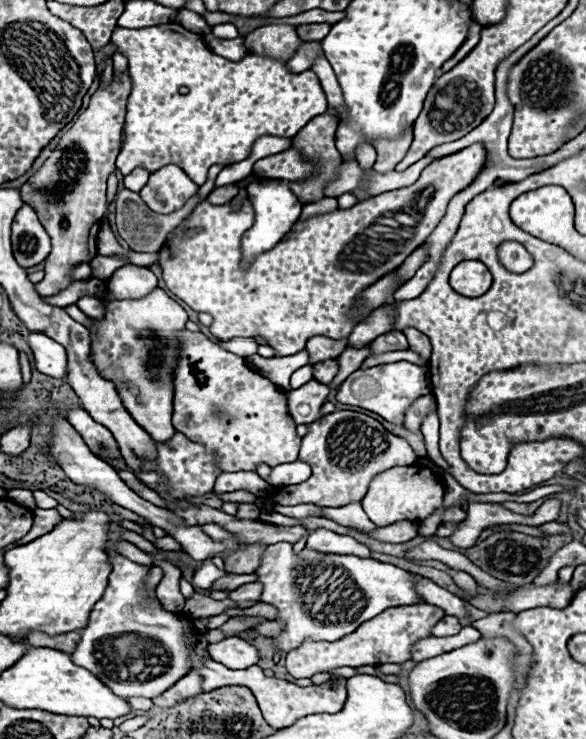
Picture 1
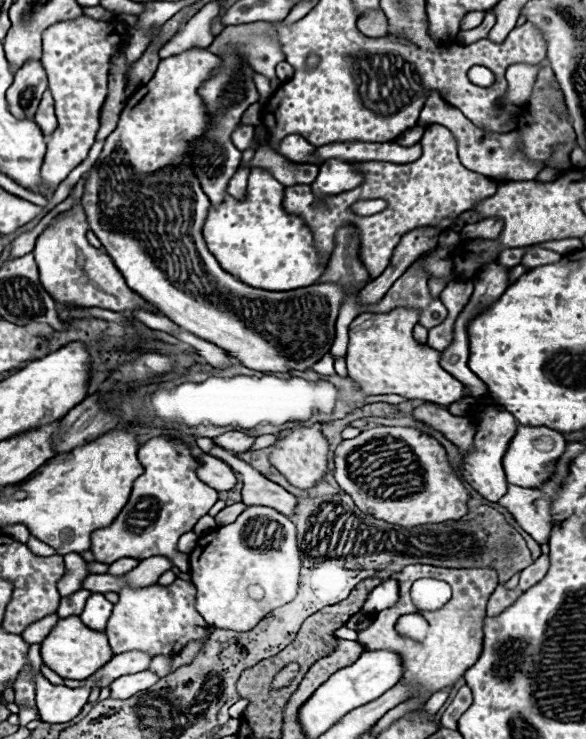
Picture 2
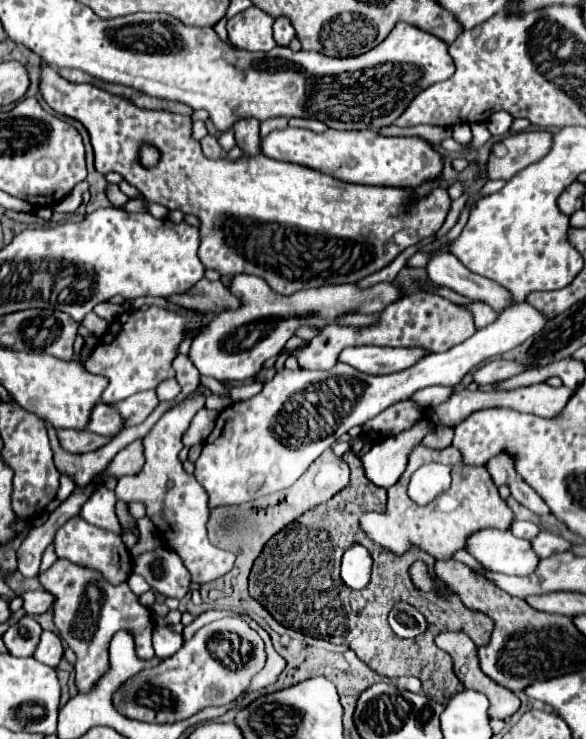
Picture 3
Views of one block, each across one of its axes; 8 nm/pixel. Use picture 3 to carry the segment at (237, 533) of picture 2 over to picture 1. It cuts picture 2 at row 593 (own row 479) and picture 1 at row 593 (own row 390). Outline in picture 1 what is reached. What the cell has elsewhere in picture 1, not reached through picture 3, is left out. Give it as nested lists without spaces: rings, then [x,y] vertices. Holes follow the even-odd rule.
[[[278,542],[268,546],[262,552],[260,566],[254,570],[256,582],[264,586],[260,594],[260,602],[272,604],[278,614],[274,620],[284,622],[284,630],[278,636],[270,636],[276,650],[296,650],[302,642],[314,640],[314,642],[336,642],[348,634],[352,634],[360,624],[372,620],[380,612],[396,606],[408,606],[416,604],[420,596],[414,592],[414,582],[410,572],[378,562],[374,558],[358,558],[352,554],[322,554],[310,548],[304,548],[302,552],[294,554],[292,562],[292,544],[290,542]],[[340,580],[340,596],[336,602],[328,602],[320,614],[324,614],[324,620],[318,620],[312,612],[312,594],[318,592],[332,592],[334,582]]]

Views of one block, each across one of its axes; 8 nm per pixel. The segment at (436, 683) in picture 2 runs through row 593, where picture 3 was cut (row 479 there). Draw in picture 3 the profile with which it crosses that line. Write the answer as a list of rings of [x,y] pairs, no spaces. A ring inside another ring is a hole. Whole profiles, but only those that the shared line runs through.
[[[416,446],[410,454],[410,462],[402,478],[388,488],[388,504],[382,514],[378,512],[366,512],[360,518],[360,528],[382,548],[390,550],[396,556],[402,556],[412,546],[424,550],[434,560],[452,560],[452,556],[458,550],[466,548],[466,542],[472,534],[496,528],[496,530],[510,530],[514,514],[508,508],[508,504],[500,498],[498,486],[490,480],[486,466],[464,466],[464,458],[460,456],[460,450],[454,446],[448,446],[444,450],[432,450],[424,446]],[[426,462],[442,462],[452,468],[452,484],[446,492],[438,494],[430,504],[420,506],[416,504],[408,492],[406,484],[410,480],[410,472],[418,470]]]

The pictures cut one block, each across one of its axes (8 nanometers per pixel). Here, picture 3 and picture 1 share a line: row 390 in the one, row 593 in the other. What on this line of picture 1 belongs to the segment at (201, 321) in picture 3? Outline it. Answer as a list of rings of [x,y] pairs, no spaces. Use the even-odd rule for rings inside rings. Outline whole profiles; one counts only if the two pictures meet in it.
[[[110,556],[110,562],[112,562],[112,572],[108,588],[102,600],[98,600],[94,610],[90,612],[88,624],[82,630],[82,640],[72,652],[72,662],[90,670],[116,696],[154,698],[164,690],[168,690],[176,680],[188,674],[188,636],[184,632],[188,618],[176,616],[174,612],[164,610],[158,600],[148,600],[144,596],[144,574],[148,574],[148,568],[124,556]]]

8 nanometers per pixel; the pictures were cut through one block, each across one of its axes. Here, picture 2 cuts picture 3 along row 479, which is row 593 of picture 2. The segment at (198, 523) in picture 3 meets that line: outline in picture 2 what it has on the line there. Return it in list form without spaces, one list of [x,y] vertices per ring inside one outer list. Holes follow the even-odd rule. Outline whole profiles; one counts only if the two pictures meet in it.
[[[176,578],[170,586],[148,586],[148,588],[124,588],[120,592],[118,604],[114,604],[114,612],[106,626],[106,636],[110,640],[110,648],[114,654],[122,654],[128,650],[142,650],[150,656],[168,656],[174,658],[180,650],[192,642],[202,640],[210,634],[208,624],[194,608],[196,588],[190,582]]]

